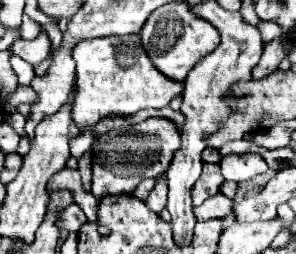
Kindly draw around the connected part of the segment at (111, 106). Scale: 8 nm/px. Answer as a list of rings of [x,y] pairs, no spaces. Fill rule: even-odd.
[[[109,36],[85,40],[73,48],[73,60],[77,62],[77,92],[73,96],[73,120],[83,124],[85,132],[73,140],[73,158],[81,158],[93,142],[93,126],[105,114],[135,114],[143,108],[169,106],[173,98],[183,92],[183,82],[169,80],[159,72],[141,46],[137,36]]]

